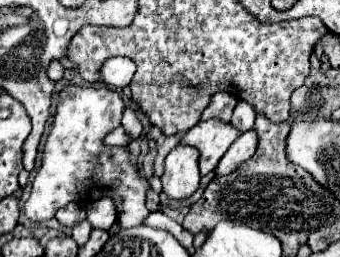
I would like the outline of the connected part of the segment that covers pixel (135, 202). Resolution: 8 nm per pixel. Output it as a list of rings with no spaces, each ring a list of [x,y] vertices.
[[[72,85],[60,93],[60,105],[46,141],[42,167],[34,177],[32,193],[24,205],[24,213],[30,221],[52,219],[54,213],[70,201],[90,205],[106,195],[116,203],[120,229],[142,225],[150,213],[144,203],[150,185],[144,177],[140,177],[140,169],[130,165],[126,147],[102,145],[104,135],[120,125],[122,111],[122,97],[108,87],[84,89]]]

